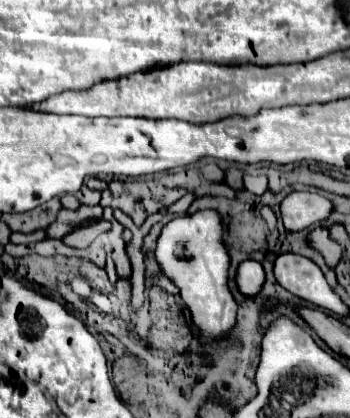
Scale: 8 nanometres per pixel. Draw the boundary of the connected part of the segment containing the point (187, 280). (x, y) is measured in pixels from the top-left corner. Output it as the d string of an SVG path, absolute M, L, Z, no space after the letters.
M206 209L204 213L180 215L172 219L160 233L156 245L156 259L160 271L170 277L178 287L184 305L192 313L194 325L202 331L202 343L214 337L222 337L236 323L236 301L228 289L230 257L222 241L222 221Z

